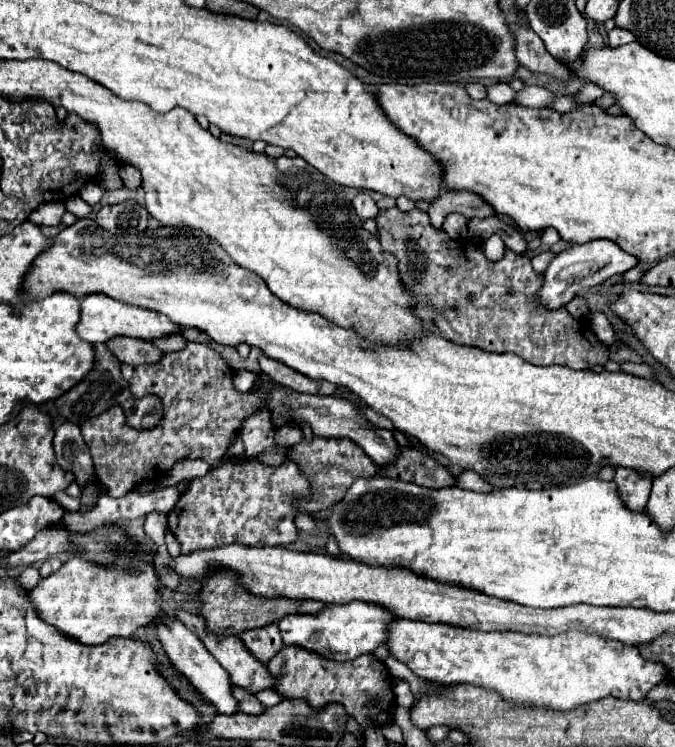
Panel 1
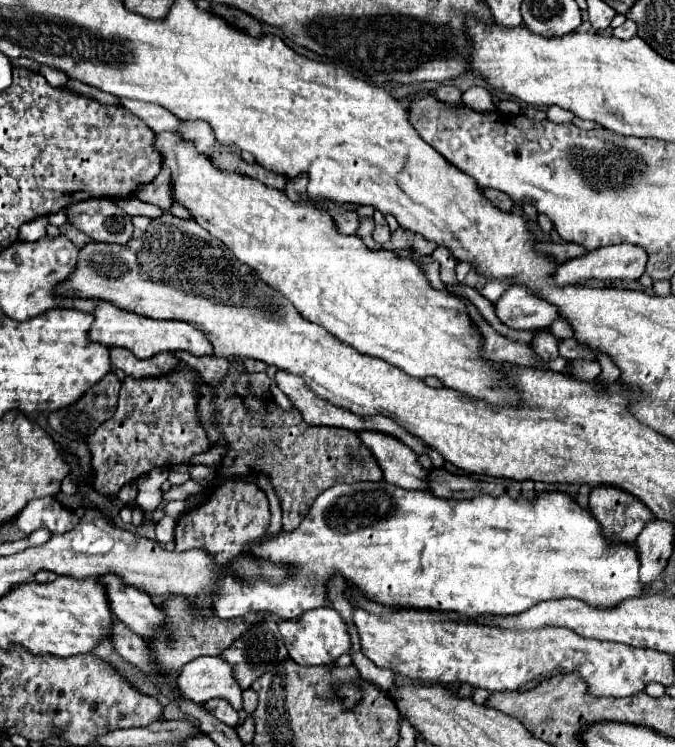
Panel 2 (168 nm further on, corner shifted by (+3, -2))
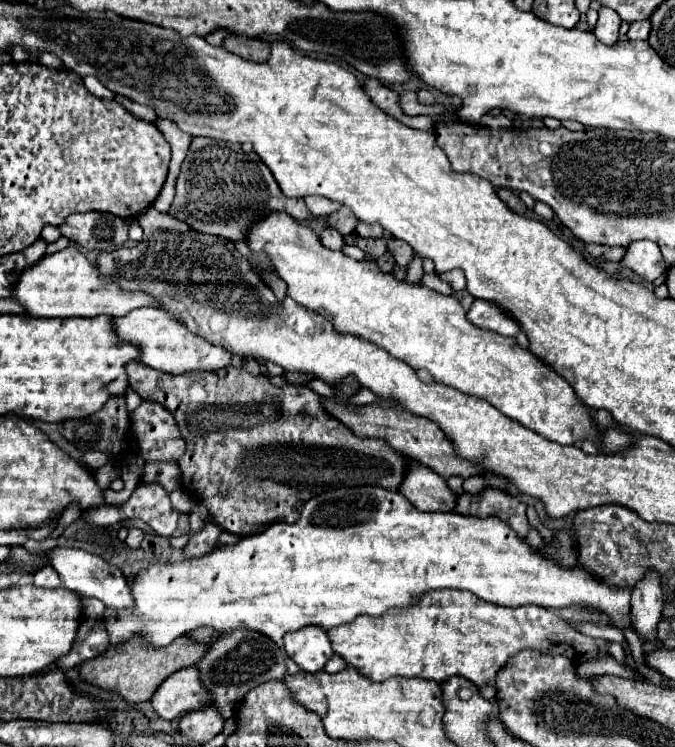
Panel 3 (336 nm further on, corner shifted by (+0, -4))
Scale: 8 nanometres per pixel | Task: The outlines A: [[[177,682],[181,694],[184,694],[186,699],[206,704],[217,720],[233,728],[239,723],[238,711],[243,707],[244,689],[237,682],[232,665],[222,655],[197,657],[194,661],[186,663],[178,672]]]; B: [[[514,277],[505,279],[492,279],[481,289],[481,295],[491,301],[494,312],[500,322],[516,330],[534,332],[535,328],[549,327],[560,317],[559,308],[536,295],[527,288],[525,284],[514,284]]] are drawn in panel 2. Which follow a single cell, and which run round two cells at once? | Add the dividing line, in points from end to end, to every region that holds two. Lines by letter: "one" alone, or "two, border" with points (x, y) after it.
A: two, border (206, 703), (210, 698), (224, 698), (237, 712)
B: two, border (514, 284), (502, 294), (492, 306)

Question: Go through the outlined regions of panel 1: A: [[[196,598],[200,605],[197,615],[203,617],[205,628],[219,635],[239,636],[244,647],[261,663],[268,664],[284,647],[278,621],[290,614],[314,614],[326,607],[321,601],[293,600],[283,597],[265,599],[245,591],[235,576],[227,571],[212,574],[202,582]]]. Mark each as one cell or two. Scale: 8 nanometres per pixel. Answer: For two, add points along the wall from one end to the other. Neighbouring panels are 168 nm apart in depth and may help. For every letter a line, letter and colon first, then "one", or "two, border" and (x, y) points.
A: two, border (276, 624), (272, 622), (256, 628), (249, 628), (242, 631), (239, 635)

